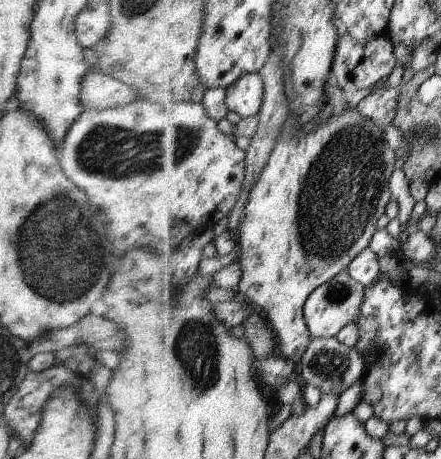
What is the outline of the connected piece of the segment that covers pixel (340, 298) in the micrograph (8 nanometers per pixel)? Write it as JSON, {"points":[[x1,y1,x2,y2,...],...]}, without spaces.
{"points":[[344,271,313,292,305,306,305,319,313,336,338,336,348,325,358,323,364,308,366,291,368,288,365,284,358,282,348,271]]}

